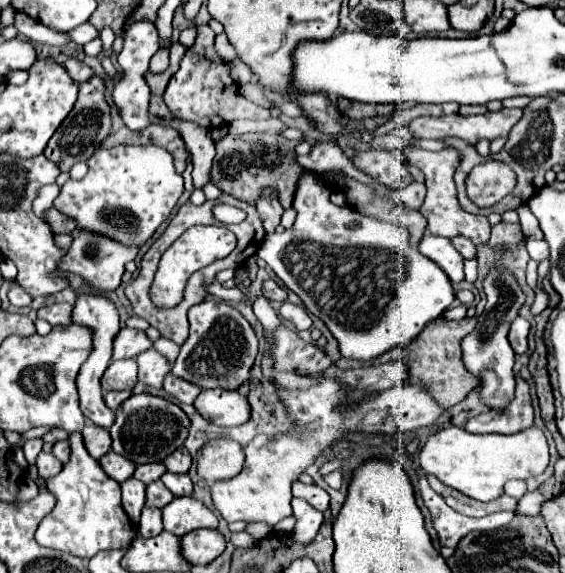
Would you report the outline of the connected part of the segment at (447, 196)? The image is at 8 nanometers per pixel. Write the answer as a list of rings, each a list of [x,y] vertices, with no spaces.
[[[405,147],[405,157],[407,157],[409,165],[415,165],[425,173],[427,197],[425,197],[425,203],[421,205],[419,211],[427,219],[427,231],[431,235],[439,235],[439,237],[447,237],[447,239],[461,235],[461,237],[471,239],[475,245],[487,243],[489,233],[491,233],[491,225],[489,225],[487,217],[465,213],[459,207],[459,201],[457,201],[453,175],[455,175],[455,167],[459,167],[459,151],[455,151],[455,147],[447,147],[443,151],[431,153],[431,151],[423,151],[423,149],[417,149],[417,147]]]

